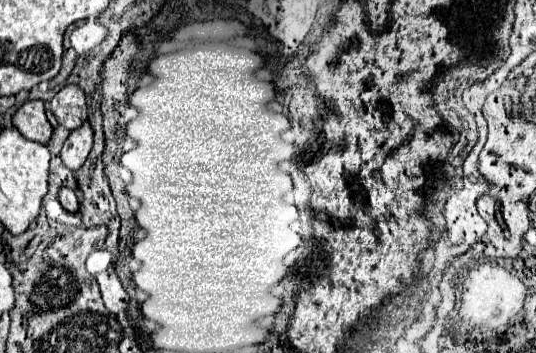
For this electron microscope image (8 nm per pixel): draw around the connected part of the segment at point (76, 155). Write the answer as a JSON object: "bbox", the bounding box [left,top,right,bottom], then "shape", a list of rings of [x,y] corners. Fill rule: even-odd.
{"bbox":[60,123,94,171],"shape":[[[84,123],[82,127],[70,131],[70,137],[66,139],[62,153],[60,153],[64,165],[70,171],[78,171],[84,165],[84,161],[88,159],[92,145],[94,145],[94,135],[92,135],[90,123]]]}

